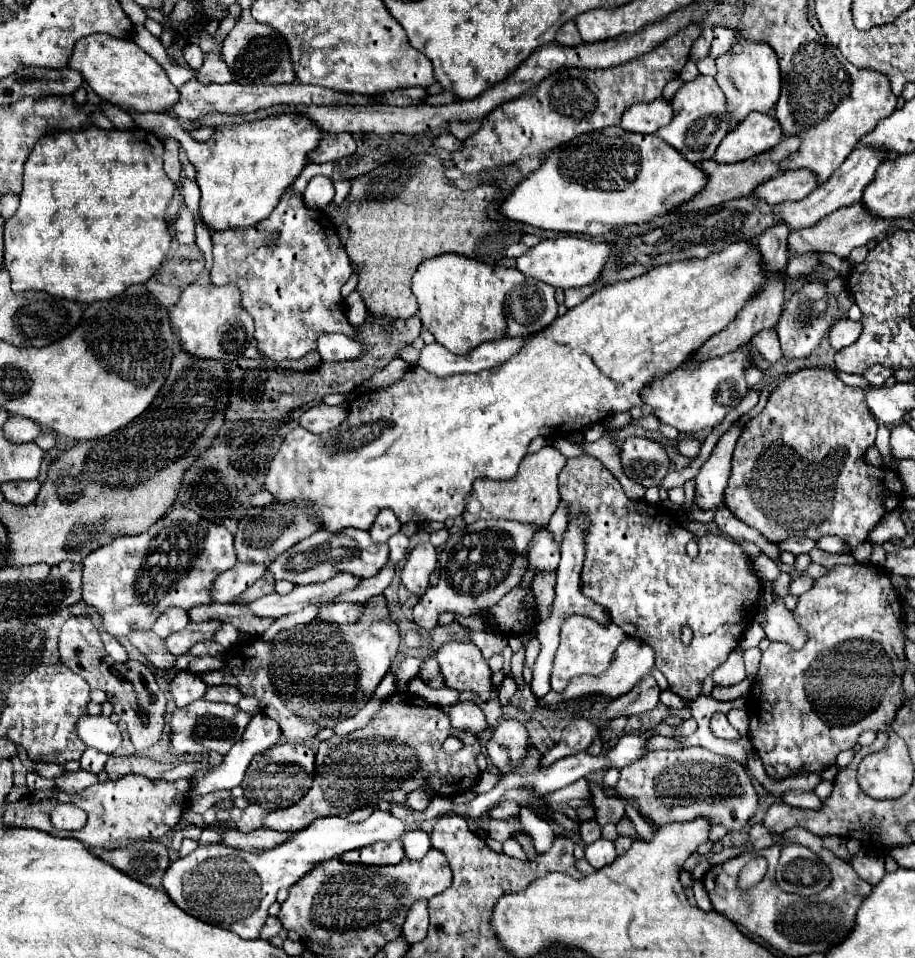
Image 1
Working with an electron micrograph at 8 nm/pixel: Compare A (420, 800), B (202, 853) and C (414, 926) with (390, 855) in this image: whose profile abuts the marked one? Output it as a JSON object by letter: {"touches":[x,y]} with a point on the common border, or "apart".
{"A":"apart","B":{"touches":[370,844]},"C":"apart"}

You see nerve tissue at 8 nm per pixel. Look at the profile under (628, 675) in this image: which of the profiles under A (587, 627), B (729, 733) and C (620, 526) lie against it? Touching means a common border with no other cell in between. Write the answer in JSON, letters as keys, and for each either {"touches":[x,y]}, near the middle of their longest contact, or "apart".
{"A":{"touches":[589,673]},"B":"apart","C":{"touches":[647,644]}}

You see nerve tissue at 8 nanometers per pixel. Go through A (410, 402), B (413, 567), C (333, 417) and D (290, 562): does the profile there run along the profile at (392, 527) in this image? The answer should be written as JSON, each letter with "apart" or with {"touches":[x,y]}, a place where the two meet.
{"A":{"touches":[383,509]},"B":"apart","C":"apart","D":{"touches":[375,541]}}

